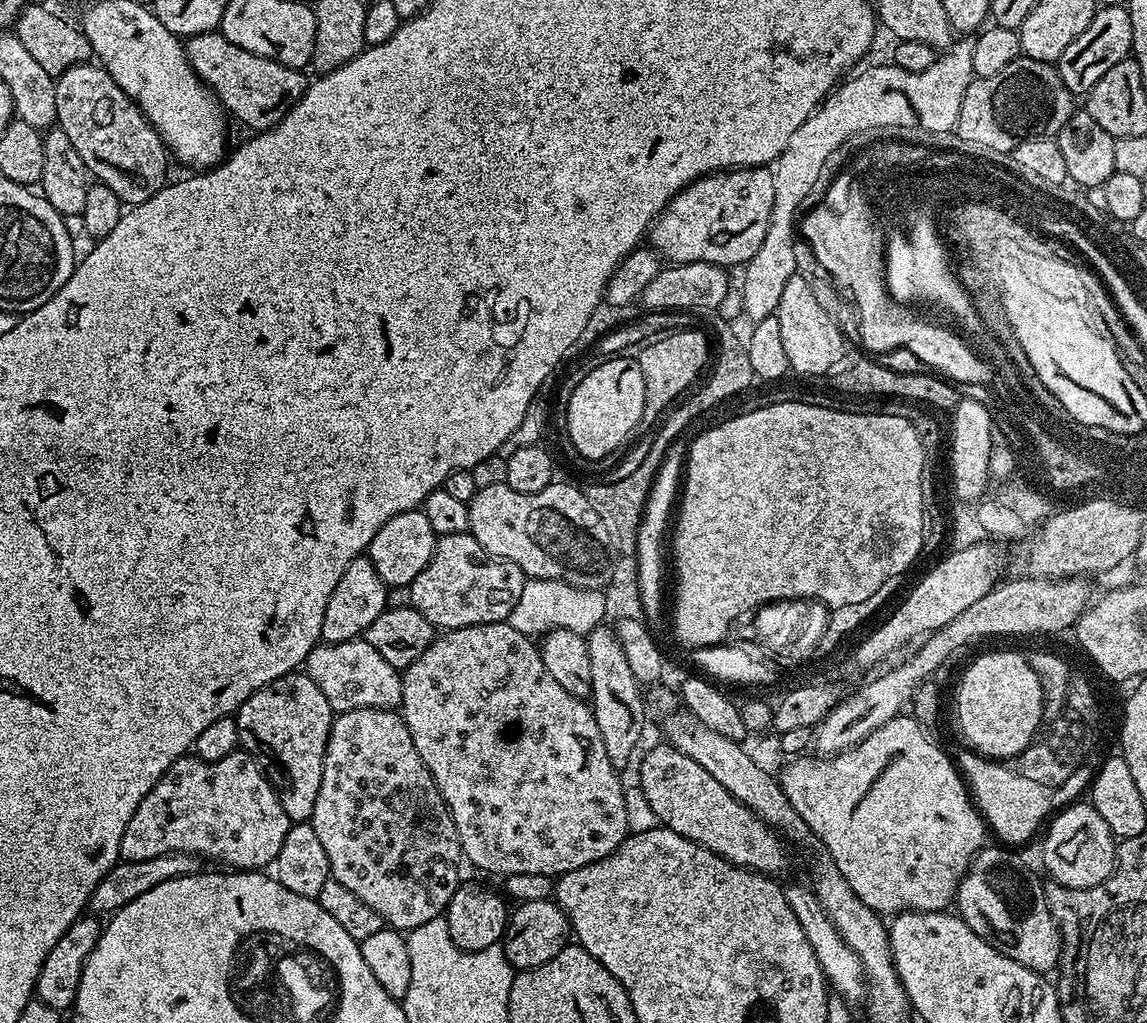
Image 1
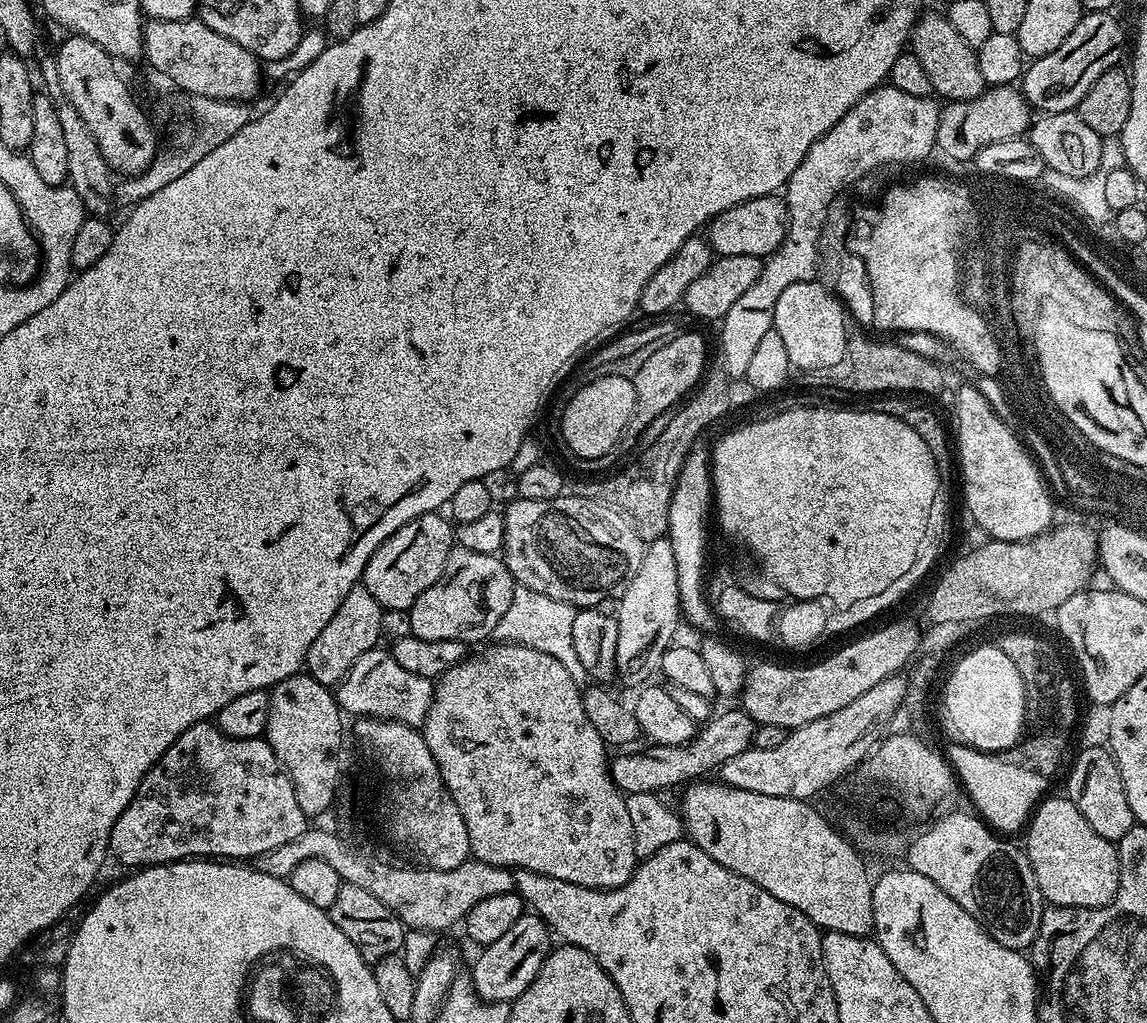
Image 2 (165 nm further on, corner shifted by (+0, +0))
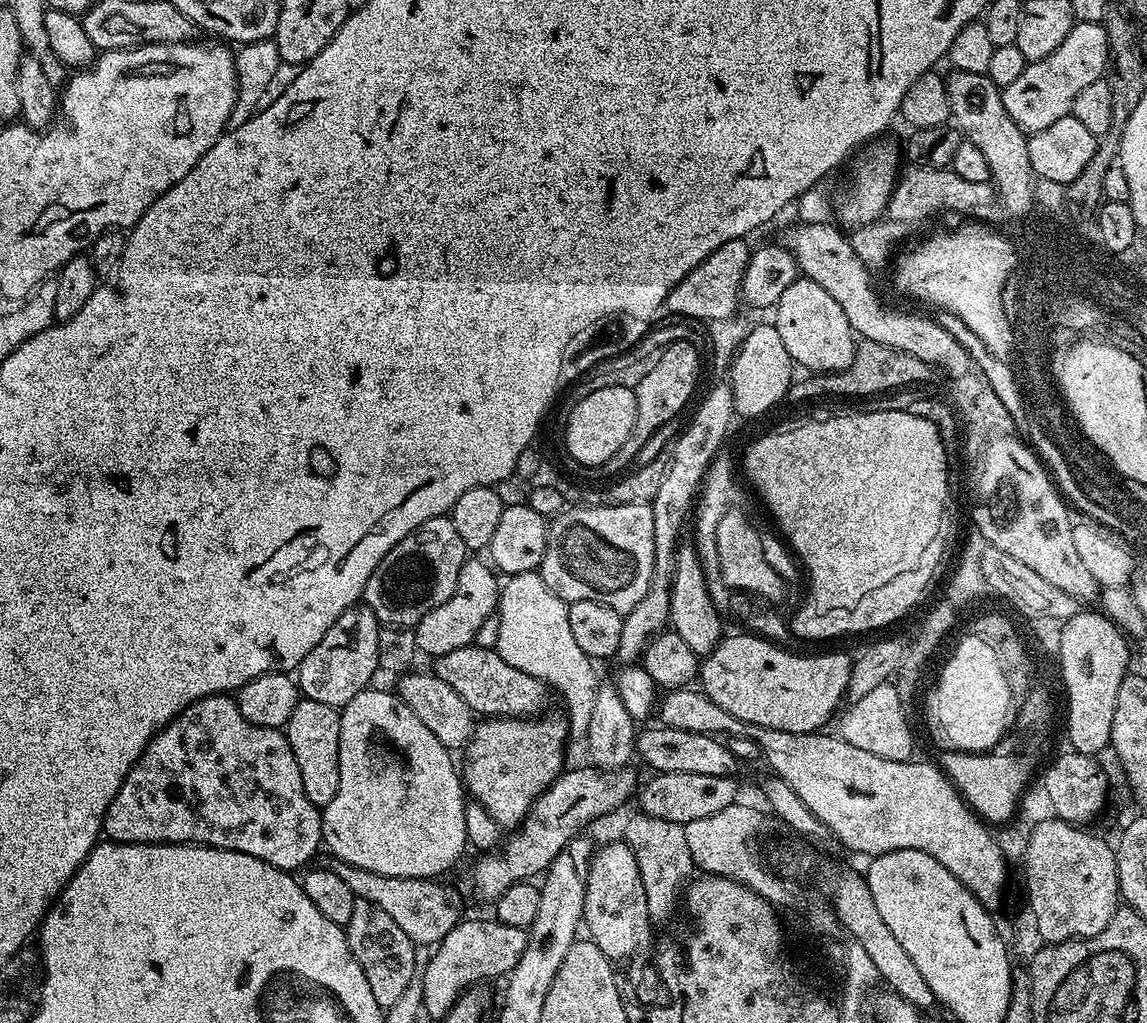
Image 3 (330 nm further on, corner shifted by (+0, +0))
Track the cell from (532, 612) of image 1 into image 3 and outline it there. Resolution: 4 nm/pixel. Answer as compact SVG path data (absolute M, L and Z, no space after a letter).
M523 572L507 577L501 585L496 619L499 622L495 650L504 662L523 673L543 680L564 694L568 708L568 738L564 749L564 769L582 770L591 765L589 730L595 695L600 685L595 663L586 655L570 631L568 607L564 600L542 582L540 574Z

